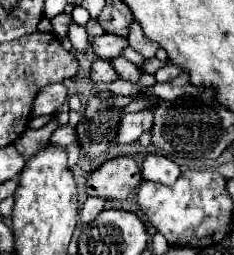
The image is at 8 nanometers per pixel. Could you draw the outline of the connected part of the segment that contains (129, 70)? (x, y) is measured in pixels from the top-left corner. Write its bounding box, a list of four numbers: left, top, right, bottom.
[111,58,143,82]

